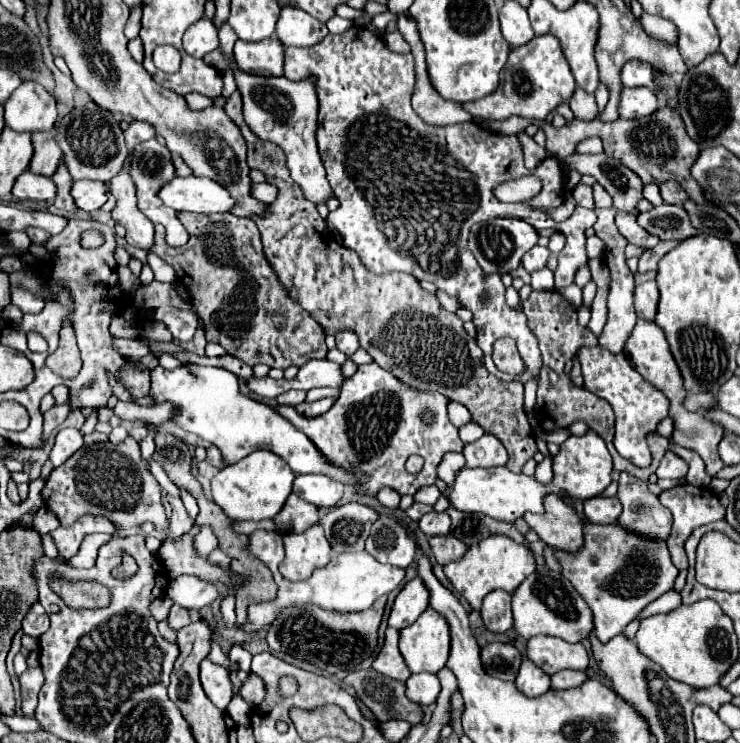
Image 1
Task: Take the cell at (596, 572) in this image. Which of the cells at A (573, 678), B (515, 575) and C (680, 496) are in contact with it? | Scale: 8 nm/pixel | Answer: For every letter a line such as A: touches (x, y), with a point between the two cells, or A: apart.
A: apart
B: apart
C: touches (670, 556)

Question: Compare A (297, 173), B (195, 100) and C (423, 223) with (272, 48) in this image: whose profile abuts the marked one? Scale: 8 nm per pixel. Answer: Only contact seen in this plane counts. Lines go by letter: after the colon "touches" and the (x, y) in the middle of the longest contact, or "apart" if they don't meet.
A: touches (258, 74)
B: apart
C: touches (284, 61)

